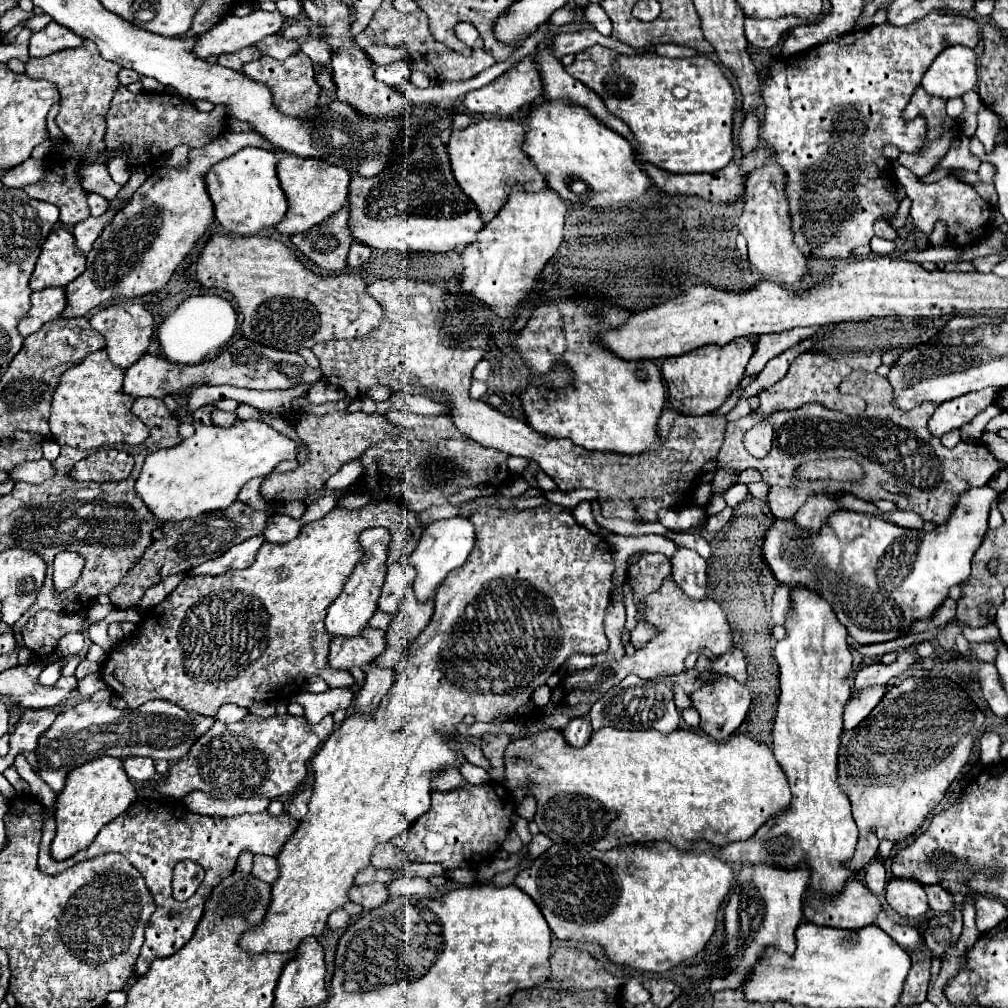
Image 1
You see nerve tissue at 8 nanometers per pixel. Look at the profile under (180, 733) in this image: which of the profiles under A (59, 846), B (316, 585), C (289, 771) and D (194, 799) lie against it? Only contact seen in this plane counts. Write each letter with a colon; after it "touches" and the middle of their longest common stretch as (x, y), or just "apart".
A: touches (84, 764)
B: touches (173, 704)
C: touches (192, 744)
D: apart

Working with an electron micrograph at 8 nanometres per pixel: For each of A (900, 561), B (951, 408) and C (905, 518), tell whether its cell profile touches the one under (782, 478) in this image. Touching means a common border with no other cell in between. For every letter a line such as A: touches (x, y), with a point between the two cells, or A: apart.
A: touches (959, 497)
B: touches (927, 427)
C: touches (913, 512)

